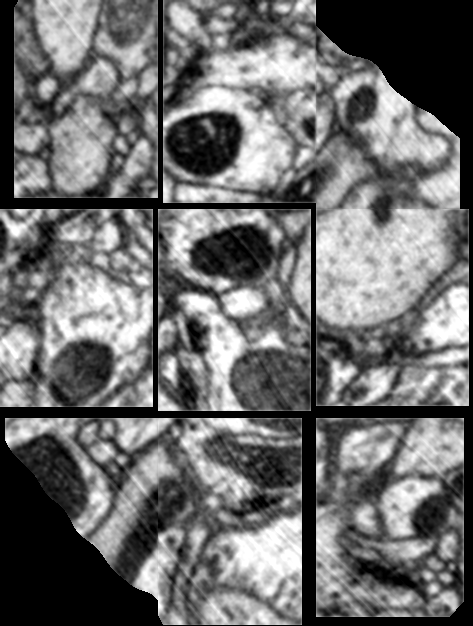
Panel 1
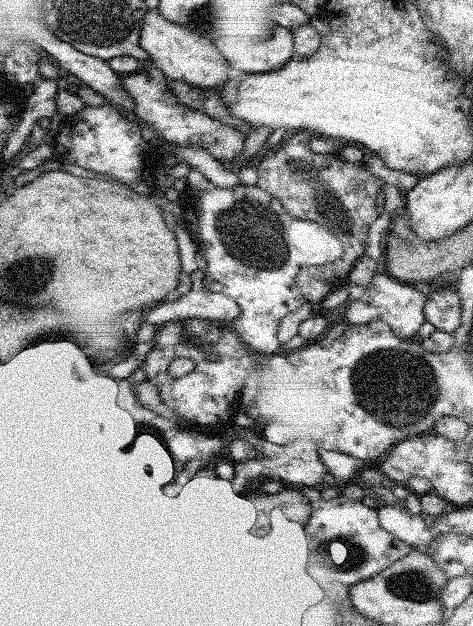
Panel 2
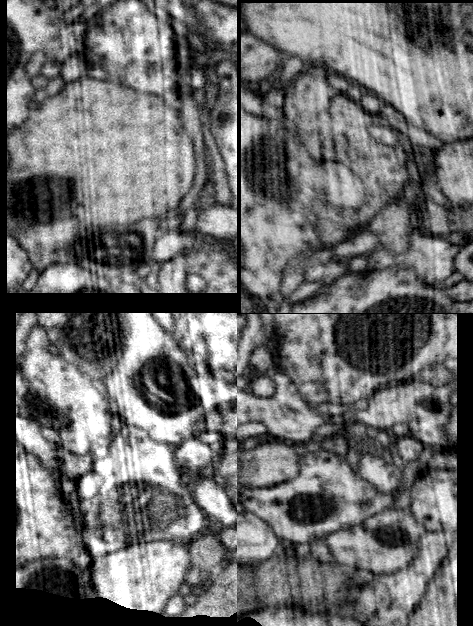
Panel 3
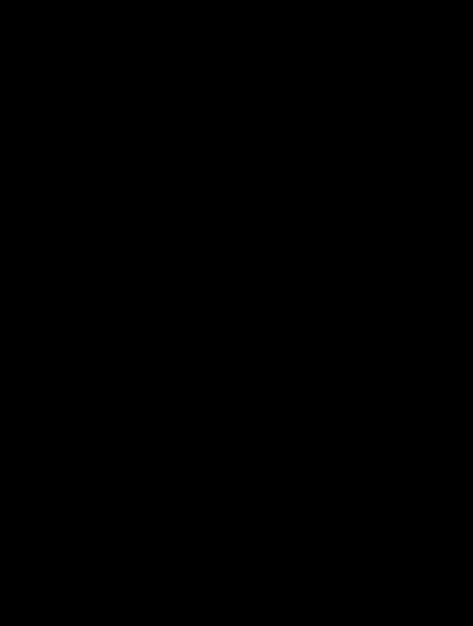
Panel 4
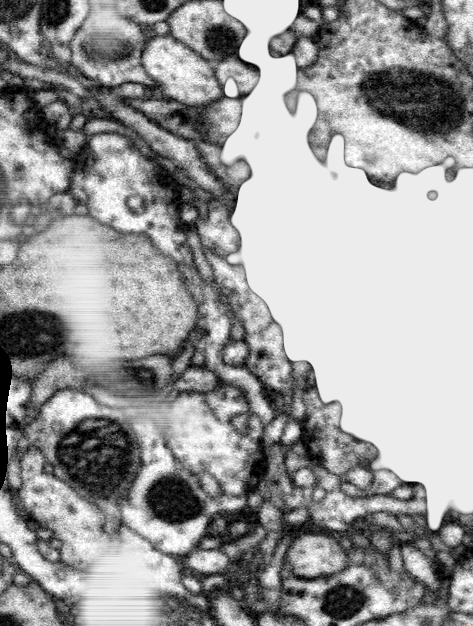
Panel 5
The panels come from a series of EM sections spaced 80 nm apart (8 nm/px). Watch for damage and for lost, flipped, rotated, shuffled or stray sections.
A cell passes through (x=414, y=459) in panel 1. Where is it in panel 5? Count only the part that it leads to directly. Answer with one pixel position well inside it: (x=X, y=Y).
(x=185, y=78)

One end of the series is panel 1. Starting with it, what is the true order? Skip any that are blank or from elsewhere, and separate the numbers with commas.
1, 2, 3, 5

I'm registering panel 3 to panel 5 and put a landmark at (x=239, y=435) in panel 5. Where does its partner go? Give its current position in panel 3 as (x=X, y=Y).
(x=232, y=328)

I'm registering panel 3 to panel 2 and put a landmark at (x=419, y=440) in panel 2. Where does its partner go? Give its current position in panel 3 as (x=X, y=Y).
(x=399, y=382)

